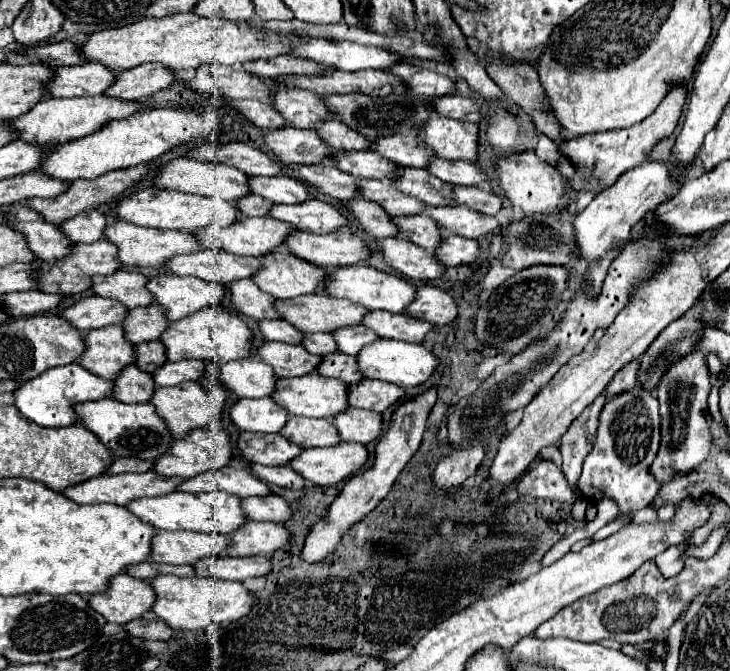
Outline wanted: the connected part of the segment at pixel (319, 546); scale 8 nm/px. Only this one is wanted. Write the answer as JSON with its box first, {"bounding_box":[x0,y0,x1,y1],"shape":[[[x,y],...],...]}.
{"bounding_box":[302,388,436,564],"shape":[[[430,388],[424,394],[420,394],[418,398],[408,400],[408,402],[404,402],[404,404],[398,406],[398,410],[392,416],[392,422],[390,422],[388,432],[382,436],[382,440],[376,446],[374,466],[368,468],[368,470],[362,470],[356,476],[352,476],[346,482],[346,486],[342,488],[342,492],[336,496],[336,500],[332,502],[328,514],[326,514],[328,518],[324,518],[324,520],[320,520],[318,524],[312,526],[312,532],[308,534],[306,544],[304,544],[304,550],[302,550],[304,552],[302,558],[306,562],[310,562],[310,564],[312,562],[318,562],[324,556],[328,556],[330,552],[334,552],[336,546],[342,540],[342,534],[348,532],[348,528],[352,524],[360,522],[368,512],[372,512],[378,506],[378,502],[390,492],[390,488],[396,482],[398,474],[404,470],[404,466],[408,464],[408,460],[414,456],[414,452],[418,450],[418,446],[422,442],[426,420],[428,420],[428,414],[430,414],[434,402],[436,402],[436,390]]]}

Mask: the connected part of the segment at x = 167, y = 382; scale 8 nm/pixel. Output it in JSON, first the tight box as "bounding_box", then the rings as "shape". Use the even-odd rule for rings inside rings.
{"bounding_box":[152,360,204,386],"shape":[[[180,360],[162,364],[152,376],[158,386],[176,386],[188,380],[200,380],[204,376],[204,360]]]}

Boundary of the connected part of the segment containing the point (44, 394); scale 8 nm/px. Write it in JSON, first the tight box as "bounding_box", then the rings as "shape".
{"bounding_box":[16,364,114,426],"shape":[[[68,364],[68,366],[56,366],[48,372],[24,382],[16,392],[16,408],[32,422],[40,426],[72,426],[78,424],[78,416],[74,412],[74,406],[88,400],[102,400],[112,396],[114,382],[104,380],[88,370],[84,370],[80,364]]]}

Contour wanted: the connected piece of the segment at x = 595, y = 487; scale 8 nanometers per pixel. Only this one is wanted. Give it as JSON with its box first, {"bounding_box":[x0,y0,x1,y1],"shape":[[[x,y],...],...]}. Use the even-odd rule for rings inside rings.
{"bounding_box":[578,386,662,512],"shape":[[[638,386],[630,392],[614,396],[600,414],[598,438],[584,462],[582,476],[578,486],[586,500],[596,502],[600,496],[612,496],[618,502],[622,512],[632,510],[638,512],[640,508],[648,506],[662,484],[652,480],[648,468],[656,458],[660,448],[660,414],[658,414],[658,400],[646,390]]]}

